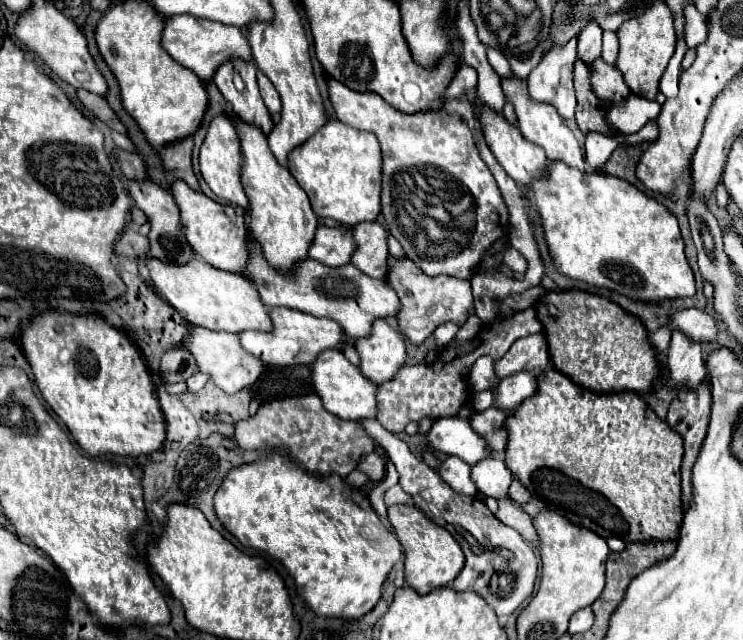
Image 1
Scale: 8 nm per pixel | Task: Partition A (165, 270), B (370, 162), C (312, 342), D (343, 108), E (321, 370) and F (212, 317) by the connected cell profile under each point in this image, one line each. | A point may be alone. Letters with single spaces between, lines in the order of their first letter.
A F
B
C
D
E

